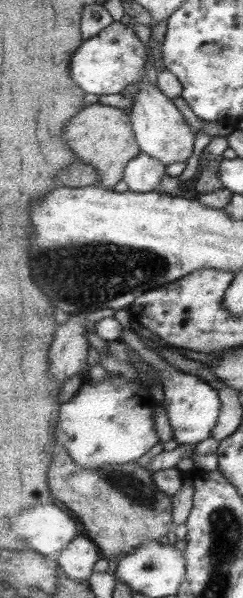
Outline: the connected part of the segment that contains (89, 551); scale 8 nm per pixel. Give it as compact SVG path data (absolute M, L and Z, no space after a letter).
M76 536L54 556L60 572L74 581L88 579L94 563L101 557L96 544L86 536Z

